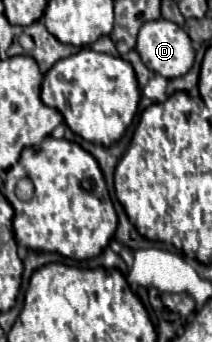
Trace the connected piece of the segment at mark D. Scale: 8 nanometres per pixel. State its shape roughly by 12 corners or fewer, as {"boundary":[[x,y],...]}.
{"boundary":[[145,22],[135,50],[163,78],[179,78],[195,52],[183,28]]}

